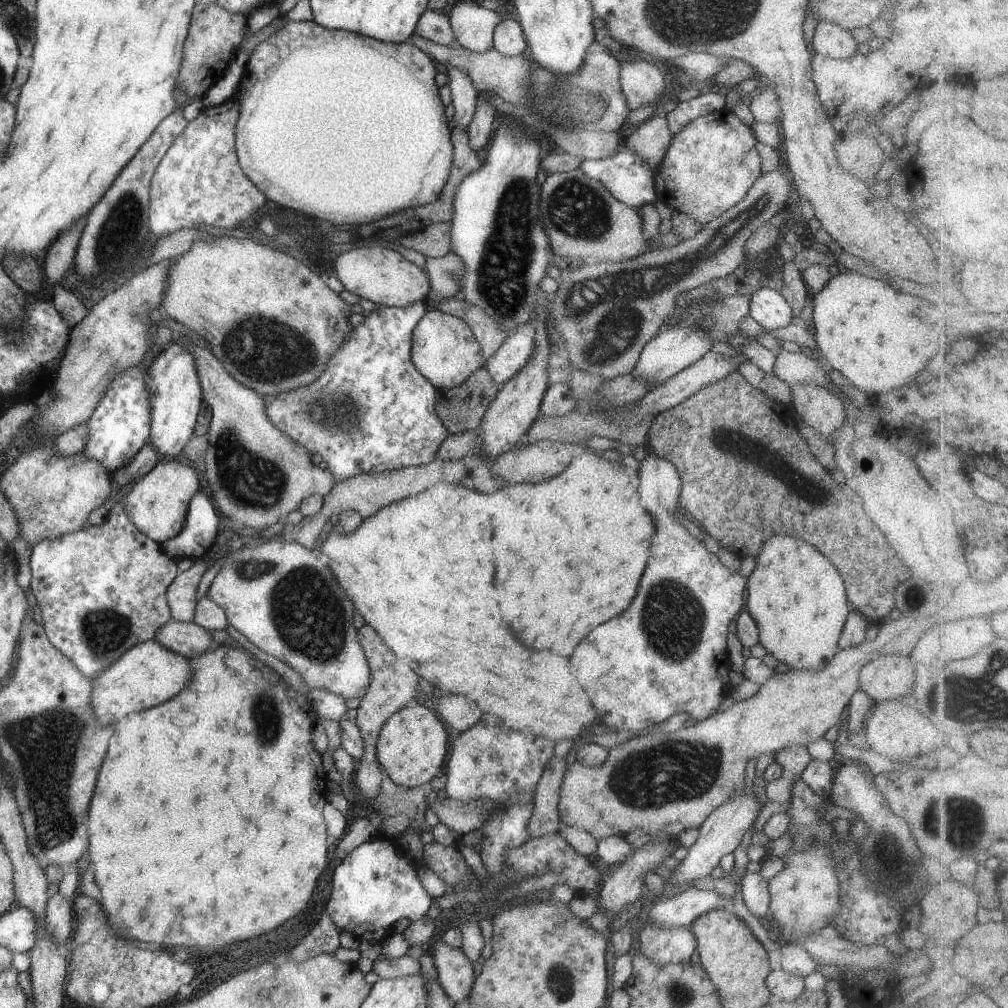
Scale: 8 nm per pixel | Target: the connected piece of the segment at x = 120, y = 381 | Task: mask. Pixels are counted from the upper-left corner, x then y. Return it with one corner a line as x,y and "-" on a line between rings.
138,365
115,375
107,390
93,410
88,422
88,438
84,449
79,454
85,459
97,460
108,472
114,472
131,462
133,456
149,443
151,427
151,410
149,407
149,390
143,384
145,374

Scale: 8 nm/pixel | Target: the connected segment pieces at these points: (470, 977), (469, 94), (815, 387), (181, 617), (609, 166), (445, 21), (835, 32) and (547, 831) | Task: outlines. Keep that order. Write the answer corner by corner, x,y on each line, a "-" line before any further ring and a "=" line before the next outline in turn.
443,939
437,940
427,951
434,957
439,982
452,1002
468,999
475,977
473,962
464,951
450,946
=
456,67
445,71
449,75
450,82
447,85
451,90
451,102
455,108
453,126
466,129
472,122
479,92
466,71
=
798,383
790,387
790,404
795,413
833,444
830,435
842,427
846,402
816,383
=
203,558
197,559
188,570
178,573
172,584
168,586
165,595
171,610
171,618
175,621
193,620
197,605
196,589
205,572
206,564
=
620,144
615,155
607,159
584,159
579,169
591,179
600,181
620,202
639,210
646,204
653,205
657,201
654,174
643,158
630,150
625,144
=
426,9
416,25
414,34
441,45
454,45
455,34
447,11
=
820,21
810,48
814,54
843,61
858,54
857,43
851,31
834,23
=
553,756
549,762
537,782
532,816
526,825
532,839
558,833
563,827
559,820
557,804
559,786
568,764
564,756

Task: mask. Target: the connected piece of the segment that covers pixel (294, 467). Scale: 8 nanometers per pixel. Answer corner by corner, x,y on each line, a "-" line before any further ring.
174,334
174,339
184,343
195,356
197,373
203,390
203,400
211,409
209,445
205,451
206,476
220,512
234,523
262,531
283,521
289,512
299,508
299,501
313,494
324,496
336,483
326,470
311,463
309,450
285,436
269,420
266,405
260,393
238,382
209,349
200,348
190,338

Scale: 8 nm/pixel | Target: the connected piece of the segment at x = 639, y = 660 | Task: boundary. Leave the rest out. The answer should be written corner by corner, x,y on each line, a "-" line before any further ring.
651,452
641,462
639,481
640,504
656,520
652,556
640,578
640,588
630,606
620,616
596,626
580,642
580,648
576,646
570,658
570,670
592,700
600,722
608,728
628,732
640,732
648,724
659,724
678,712
690,714
697,721
716,712
732,688
728,678
731,663
726,650
728,624
742,612
747,590
747,580
738,571
724,566
717,554
710,553
674,516
676,512
682,513
679,506
682,481
677,468

